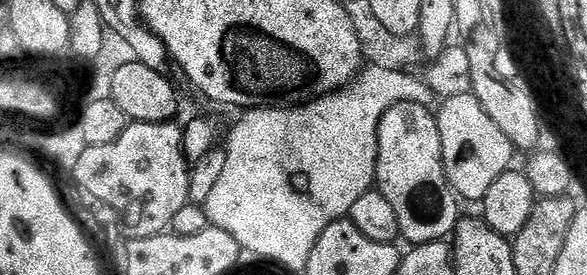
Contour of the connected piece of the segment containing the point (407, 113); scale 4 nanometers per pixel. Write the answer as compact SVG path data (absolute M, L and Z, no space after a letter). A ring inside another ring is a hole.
M401 101L395 103L390 109L386 109L386 113L382 117L382 121L378 125L378 161L376 162L376 182L375 190L382 193L382 197L386 197L386 201L390 201L390 205L394 209L394 213L398 213L398 225L400 226L400 234L403 242L408 242L408 245L419 245L422 243L438 243L447 240L449 236L456 230L456 224L462 218L460 212L461 204L458 202L458 196L448 183L446 177L446 169L444 168L444 158L442 157L442 137L438 137L438 125L436 124L435 114L430 110L427 111L425 104L420 101Z

